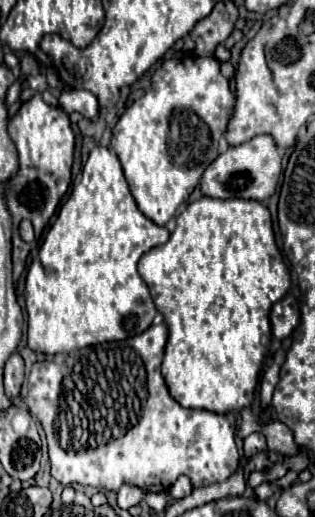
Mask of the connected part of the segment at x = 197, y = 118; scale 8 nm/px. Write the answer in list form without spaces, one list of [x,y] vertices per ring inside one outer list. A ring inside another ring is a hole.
[[[183,57],[163,61],[153,75],[151,89],[119,117],[117,125],[113,127],[111,147],[121,161],[131,195],[135,197],[139,209],[157,225],[167,225],[177,207],[185,203],[199,185],[205,167],[219,155],[219,141],[227,131],[233,103],[235,95],[229,89],[229,81],[219,71],[217,59]]]

